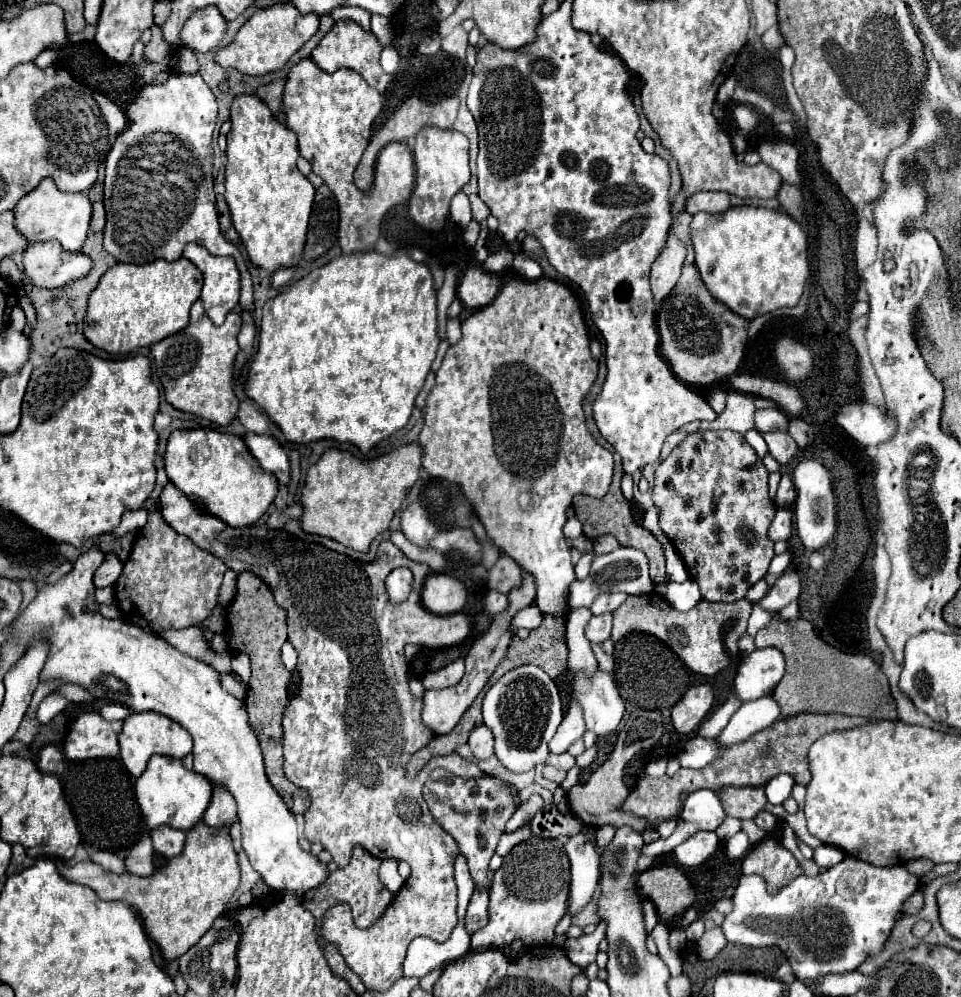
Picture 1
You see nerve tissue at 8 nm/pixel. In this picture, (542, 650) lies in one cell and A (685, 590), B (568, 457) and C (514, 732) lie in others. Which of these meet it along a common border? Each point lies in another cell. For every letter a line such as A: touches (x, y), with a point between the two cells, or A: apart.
A: apart
B: touches (554, 615)
C: touches (526, 664)

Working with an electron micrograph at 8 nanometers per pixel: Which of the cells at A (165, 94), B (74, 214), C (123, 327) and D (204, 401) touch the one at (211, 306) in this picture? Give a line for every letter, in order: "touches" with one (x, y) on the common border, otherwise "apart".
A: touches (220, 256)
B: apart
C: touches (199, 270)
D: touches (210, 318)

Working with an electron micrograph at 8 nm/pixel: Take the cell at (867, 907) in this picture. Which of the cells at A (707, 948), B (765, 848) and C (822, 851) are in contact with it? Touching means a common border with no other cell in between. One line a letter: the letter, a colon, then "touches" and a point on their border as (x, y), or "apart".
A: touches (724, 934)
B: touches (765, 882)
C: touches (836, 864)

